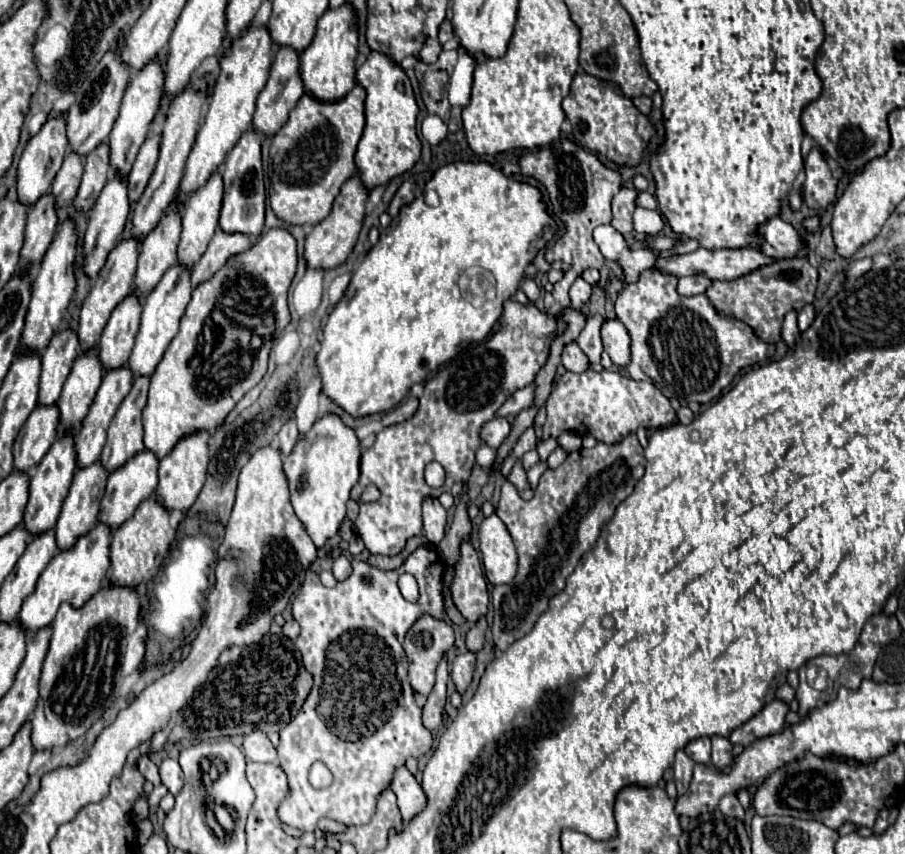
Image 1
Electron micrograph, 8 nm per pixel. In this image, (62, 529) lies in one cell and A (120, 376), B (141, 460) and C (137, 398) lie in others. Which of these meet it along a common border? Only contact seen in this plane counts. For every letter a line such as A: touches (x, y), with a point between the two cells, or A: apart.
A: touches (88, 466)
B: touches (101, 499)
C: touches (102, 467)

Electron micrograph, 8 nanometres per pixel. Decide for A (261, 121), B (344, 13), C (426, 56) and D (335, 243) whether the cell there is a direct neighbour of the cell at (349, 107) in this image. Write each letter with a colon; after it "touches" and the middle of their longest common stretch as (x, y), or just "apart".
A: touches (288, 116)
B: touches (330, 102)
C: apart
D: touches (333, 202)

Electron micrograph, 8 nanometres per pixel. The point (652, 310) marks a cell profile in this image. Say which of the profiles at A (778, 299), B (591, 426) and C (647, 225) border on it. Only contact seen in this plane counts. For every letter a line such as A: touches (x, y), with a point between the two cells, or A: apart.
A: touches (737, 319)
B: touches (650, 382)
C: apart

